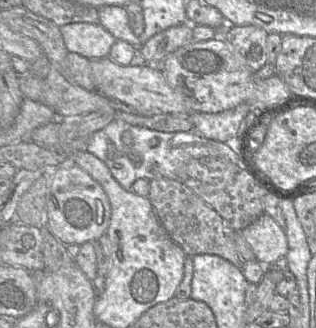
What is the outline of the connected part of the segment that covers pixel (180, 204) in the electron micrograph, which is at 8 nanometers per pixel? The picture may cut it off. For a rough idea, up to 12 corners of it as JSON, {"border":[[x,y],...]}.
{"border":[[179,180],[149,182],[149,201],[187,256],[243,266],[236,230]]}

